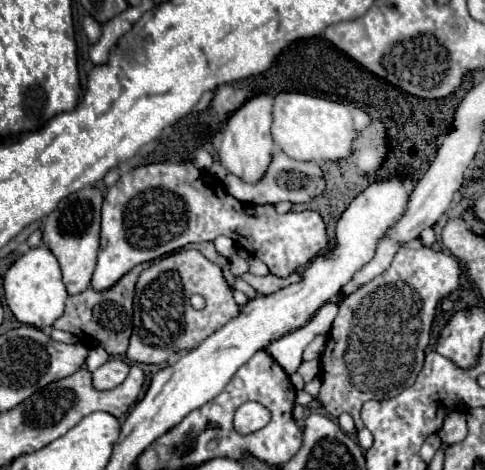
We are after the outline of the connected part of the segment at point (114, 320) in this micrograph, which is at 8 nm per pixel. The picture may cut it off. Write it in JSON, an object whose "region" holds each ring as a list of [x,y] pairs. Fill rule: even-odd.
{"region":[[[152,261],[136,265],[132,271],[128,271],[112,289],[96,291],[92,287],[84,289],[84,293],[68,295],[66,309],[60,319],[54,321],[52,329],[62,329],[72,333],[84,347],[94,349],[102,347],[110,357],[124,357],[132,333],[132,297],[134,297],[134,285],[142,269],[152,265]]]}

